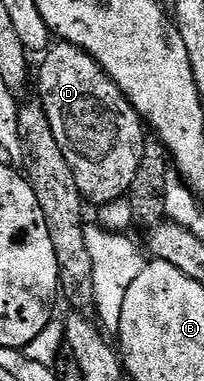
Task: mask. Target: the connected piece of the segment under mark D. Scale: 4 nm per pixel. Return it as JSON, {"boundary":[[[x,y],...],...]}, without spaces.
{"boundary":[[[56,42],[49,47],[48,51],[43,53],[40,64],[40,96],[46,118],[50,118],[50,126],[54,126],[54,138],[58,138],[58,147],[62,154],[66,154],[66,162],[70,162],[70,170],[74,170],[74,182],[78,182],[78,190],[81,196],[89,205],[92,204],[112,204],[115,200],[123,201],[127,197],[130,186],[134,182],[134,174],[138,174],[138,162],[142,162],[142,150],[146,139],[146,125],[136,113],[136,107],[131,104],[123,90],[114,83],[109,76],[102,70],[102,66],[89,52],[83,52],[78,46]]]}

